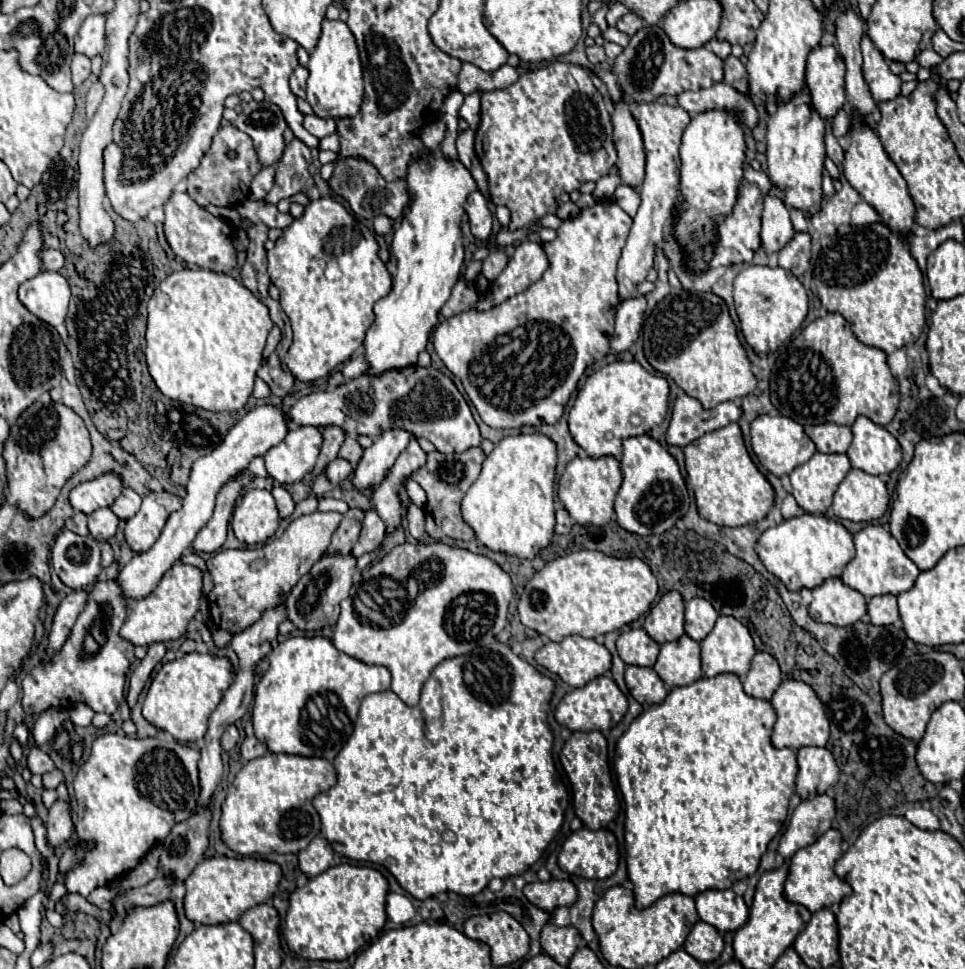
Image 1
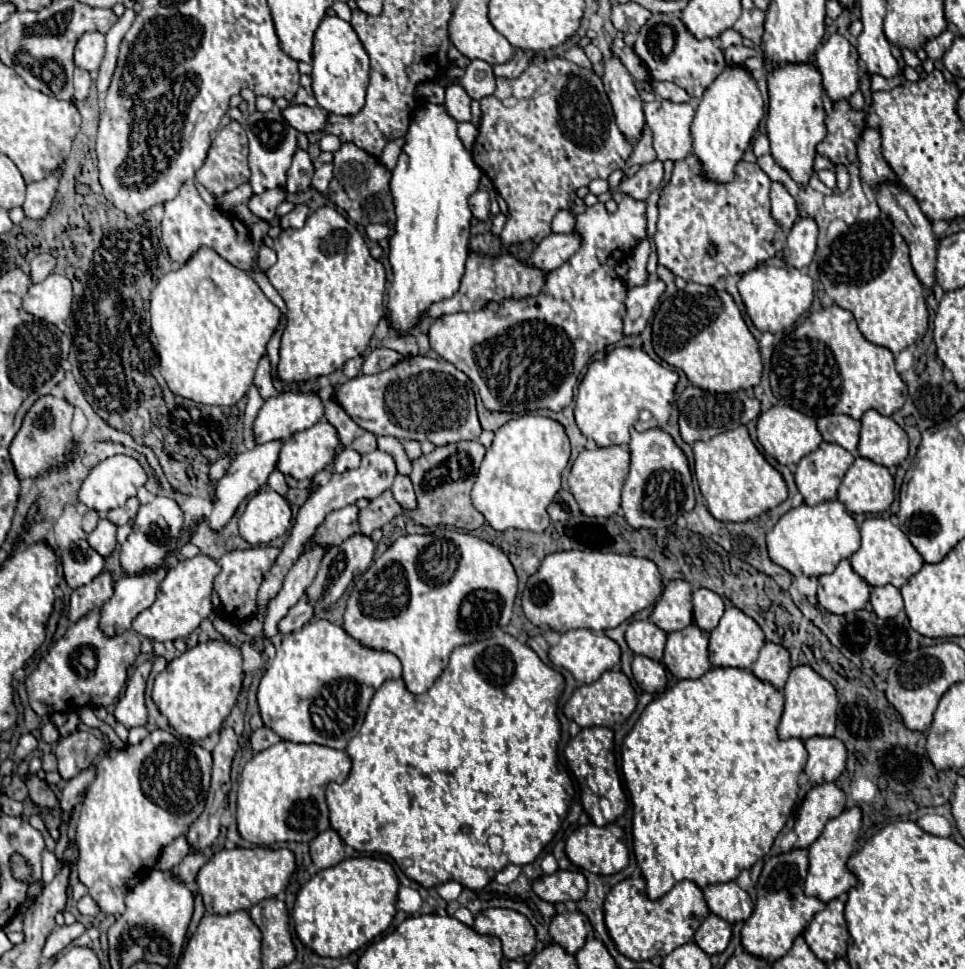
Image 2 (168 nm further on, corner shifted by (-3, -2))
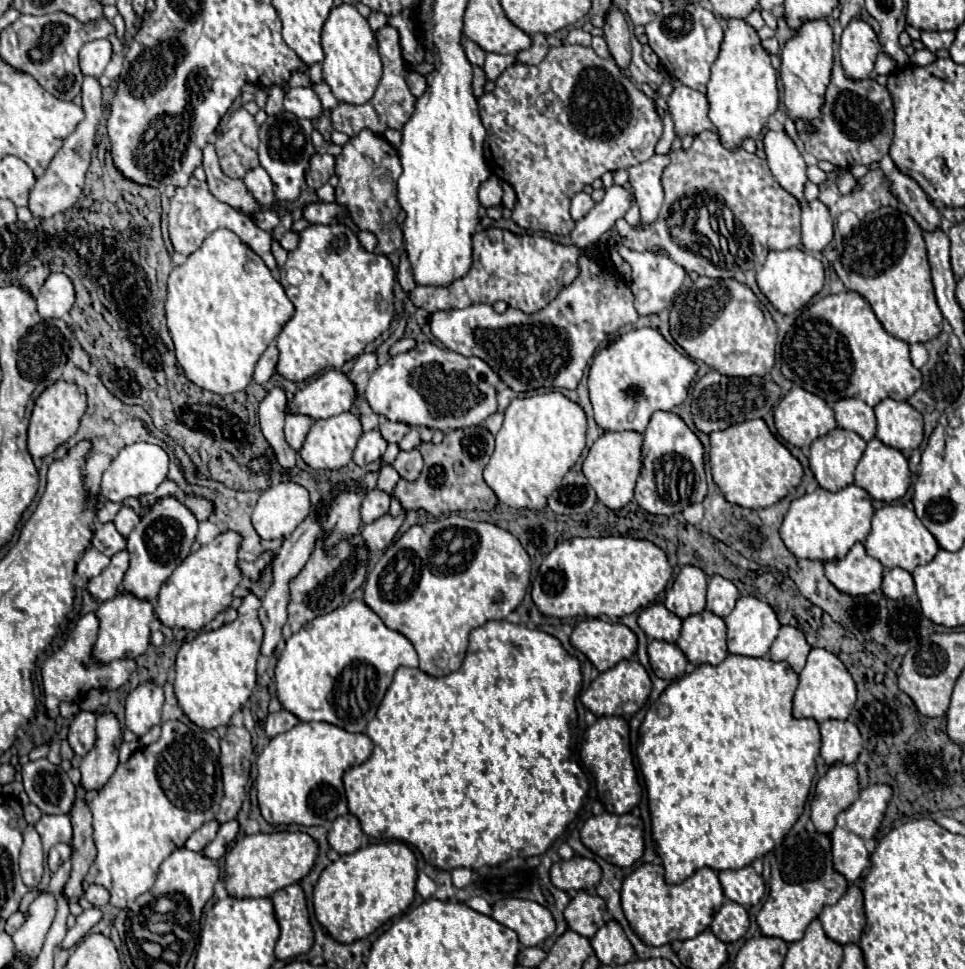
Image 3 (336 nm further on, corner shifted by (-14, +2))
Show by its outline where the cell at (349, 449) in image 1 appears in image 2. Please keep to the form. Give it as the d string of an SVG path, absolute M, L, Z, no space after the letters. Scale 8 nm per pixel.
M362 432L354 442L352 442L352 448L358 452L358 454L368 454L376 448L376 436L372 436L370 432Z

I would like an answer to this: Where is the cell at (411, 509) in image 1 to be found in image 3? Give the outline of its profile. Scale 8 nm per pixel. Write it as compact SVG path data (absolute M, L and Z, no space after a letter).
M417 448L405 452L405 450L399 450L395 462L393 462L395 470L401 474L401 478L405 480L415 480L423 468L423 458L419 454Z

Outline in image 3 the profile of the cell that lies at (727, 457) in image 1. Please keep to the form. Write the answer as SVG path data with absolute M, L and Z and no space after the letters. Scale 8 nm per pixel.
M745 420L727 430L711 432L711 472L725 500L743 508L767 508L799 486L803 478L801 462L771 434L765 420Z

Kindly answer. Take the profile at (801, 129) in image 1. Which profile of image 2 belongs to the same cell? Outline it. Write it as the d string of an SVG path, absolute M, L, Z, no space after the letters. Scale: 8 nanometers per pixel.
M812 62L806 64L788 64L784 68L774 68L768 74L768 118L766 118L766 132L772 148L772 156L776 164L790 174L790 178L800 186L806 188L810 178L814 176L814 158L816 146L826 136L826 114L822 102L822 84L820 72L816 72Z

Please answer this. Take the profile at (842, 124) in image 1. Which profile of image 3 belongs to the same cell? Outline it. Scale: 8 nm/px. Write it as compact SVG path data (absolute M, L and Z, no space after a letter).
M879 54L877 56L877 62L875 62L875 68L873 68L873 74L871 74L871 78L875 78L875 76L879 76L879 74L889 74L891 70L895 70L897 68L897 64L895 64L895 60L893 58L889 58L887 54Z

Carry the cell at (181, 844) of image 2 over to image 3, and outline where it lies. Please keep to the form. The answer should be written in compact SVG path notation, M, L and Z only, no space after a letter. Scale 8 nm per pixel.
M211 820L211 822L203 824L203 828L199 828L195 834L191 834L191 838L187 840L185 848L191 848L191 850L195 850L195 852L201 852L201 850L215 838L219 826L221 826L221 824L219 824L217 820Z

